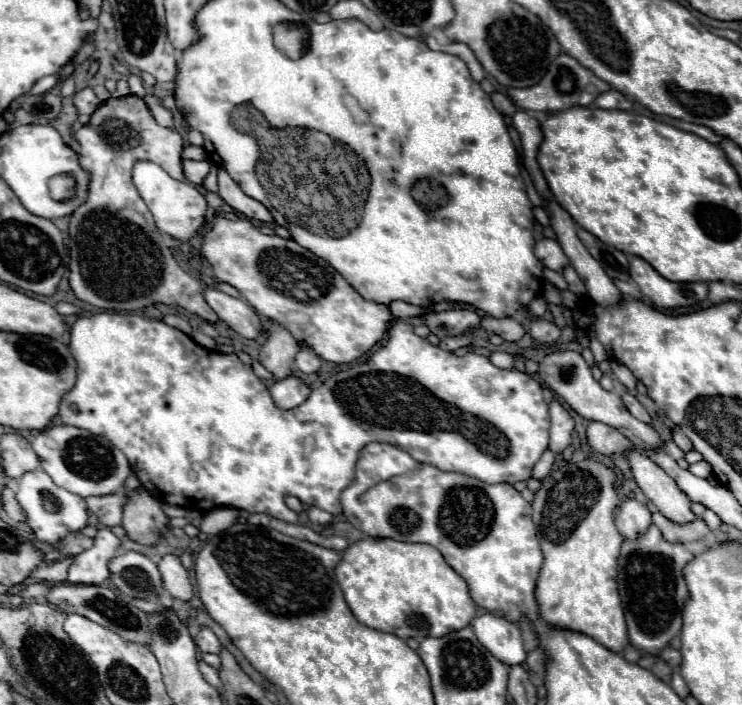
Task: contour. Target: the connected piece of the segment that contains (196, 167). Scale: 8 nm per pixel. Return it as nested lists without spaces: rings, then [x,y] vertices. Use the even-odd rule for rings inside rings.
[[[183,160],[185,178],[187,178],[187,182],[191,182],[195,186],[203,184],[205,176],[209,174],[209,168],[211,168],[211,164],[207,160],[201,160],[201,162],[197,162],[197,160]]]

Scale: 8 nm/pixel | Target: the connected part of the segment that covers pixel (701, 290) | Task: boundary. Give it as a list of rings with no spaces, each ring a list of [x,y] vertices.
[[[631,258],[629,274],[641,288],[641,294],[649,298],[651,304],[659,310],[697,306],[709,294],[705,282],[689,282],[689,284],[669,282],[641,258]]]

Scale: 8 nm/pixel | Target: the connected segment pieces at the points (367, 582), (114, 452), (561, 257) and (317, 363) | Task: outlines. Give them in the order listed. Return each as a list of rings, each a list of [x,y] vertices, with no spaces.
[[[363,538],[343,550],[341,562],[335,566],[335,576],[353,616],[363,626],[395,634],[403,640],[447,636],[447,632],[469,626],[471,618],[475,616],[475,602],[469,596],[465,580],[429,544],[397,542],[391,538]]]
[[[61,424],[41,430],[33,438],[33,450],[41,460],[41,468],[53,478],[53,482],[81,498],[117,494],[131,474],[129,460],[119,448],[115,448],[107,438],[75,426]]]
[[[549,238],[537,240],[537,244],[535,244],[535,254],[537,254],[537,258],[539,258],[549,270],[561,272],[565,266],[569,266],[569,260],[567,260],[565,252],[561,250],[561,246],[559,246],[555,240],[549,240]]]
[[[301,348],[299,354],[295,356],[295,366],[297,370],[301,370],[303,374],[315,374],[321,368],[321,358],[311,350],[311,348]]]

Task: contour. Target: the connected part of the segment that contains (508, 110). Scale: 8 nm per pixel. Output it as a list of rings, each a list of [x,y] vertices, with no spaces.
[[[495,92],[491,98],[493,98],[495,108],[497,108],[501,114],[505,114],[505,116],[513,116],[513,114],[517,112],[515,104],[511,104],[511,98],[509,98],[507,94],[503,94],[503,92]]]

